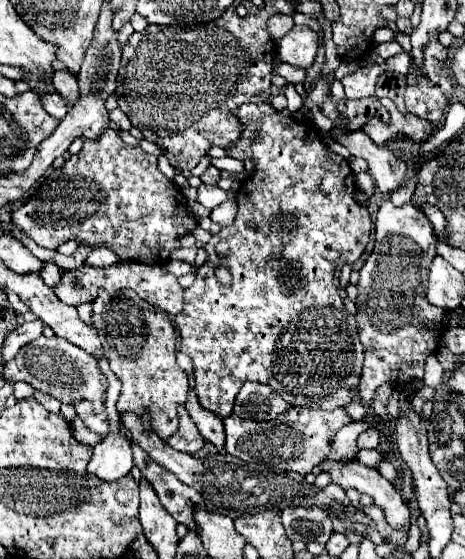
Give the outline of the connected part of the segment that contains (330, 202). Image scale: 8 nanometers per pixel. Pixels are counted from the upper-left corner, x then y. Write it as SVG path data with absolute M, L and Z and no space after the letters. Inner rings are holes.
M268 103L261 105L244 105L240 107L240 111L236 111L236 117L240 117L240 121L244 121L244 133L240 137L240 141L232 147L226 149L230 157L236 157L240 161L244 159L254 159L256 169L250 177L246 177L242 181L242 187L236 193L236 203L238 203L238 215L234 219L234 223L230 227L222 227L222 231L218 235L212 235L212 239L204 245L208 251L208 263L204 263L204 267L198 269L196 273L196 281L194 285L190 285L184 293L184 309L176 315L176 327L180 331L180 349L194 361L194 377L196 377L196 395L200 405L206 411L216 413L218 417L228 417L232 413L232 405L236 399L236 393L240 391L240 387L244 385L244 381L256 381L256 383L264 383L270 385L276 393L280 393L290 405L298 405L298 407L310 407L310 409L338 409L338 407L346 407L352 399L356 399L356 389L358 389L358 381L360 381L360 369L362 369L362 343L358 339L358 327L356 327L356 319L346 313L342 297L338 295L338 275L340 269L344 265L354 265L360 255L366 251L368 245L368 237L370 237L370 229L372 229L372 219L370 219L370 211L368 207L358 205L356 199L356 179L352 169L348 167L348 161L344 161L340 155L332 153L326 143L322 141L322 137L318 133L314 133L314 129L310 129L304 123L297 123L292 116L286 116L271 107ZM218 241L226 241L230 245L228 255L226 257L218 257L216 255L216 245ZM214 265L224 265L230 269L234 283L230 287L222 287L216 283L214 275L212 275L212 267Z

